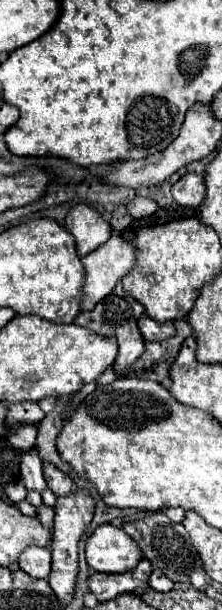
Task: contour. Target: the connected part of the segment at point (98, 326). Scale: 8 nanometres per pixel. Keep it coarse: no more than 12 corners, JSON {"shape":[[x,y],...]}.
{"shape":[[121,282],[75,324],[113,336],[117,376],[143,354],[143,306]]}

